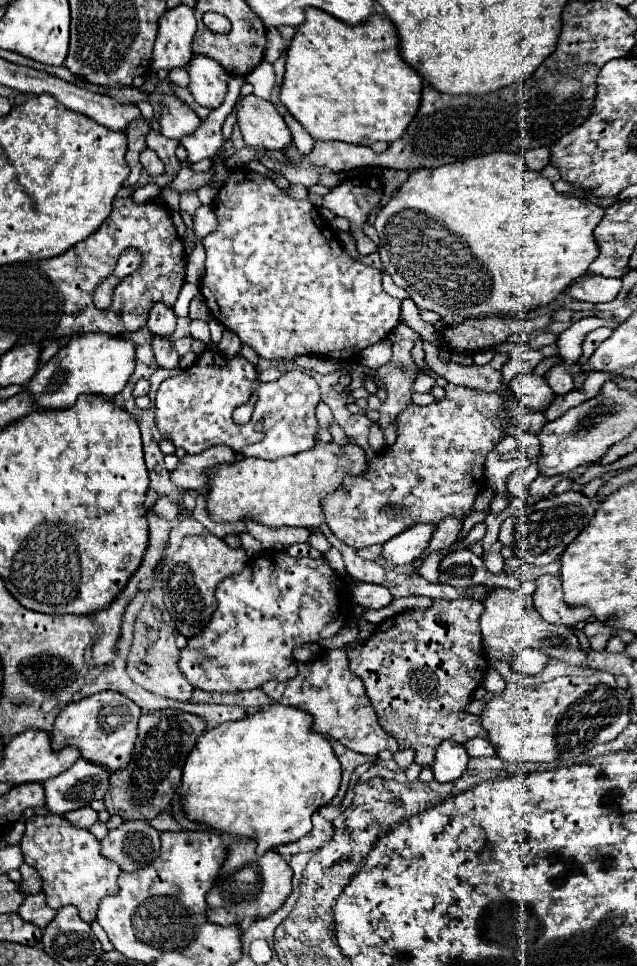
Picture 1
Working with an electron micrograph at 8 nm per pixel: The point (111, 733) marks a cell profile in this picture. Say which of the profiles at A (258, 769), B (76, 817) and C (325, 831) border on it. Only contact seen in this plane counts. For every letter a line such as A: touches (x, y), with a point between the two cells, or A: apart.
A: apart
B: apart
C: apart

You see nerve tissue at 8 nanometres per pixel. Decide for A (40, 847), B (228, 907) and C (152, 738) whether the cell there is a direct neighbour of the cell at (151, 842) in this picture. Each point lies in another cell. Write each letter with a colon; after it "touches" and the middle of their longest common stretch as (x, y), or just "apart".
A: touches (108, 858)
B: apart
C: touches (135, 819)

